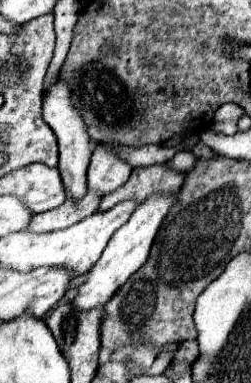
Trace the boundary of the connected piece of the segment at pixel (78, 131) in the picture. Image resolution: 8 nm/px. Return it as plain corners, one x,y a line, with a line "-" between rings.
61,72
55,76
51,88
47,90
43,98
43,120
55,130
55,136
59,140
59,172
67,190
67,198
77,198
77,194
85,194
87,190
87,166
89,166
95,142
91,142
85,120
71,102
71,88
61,76

